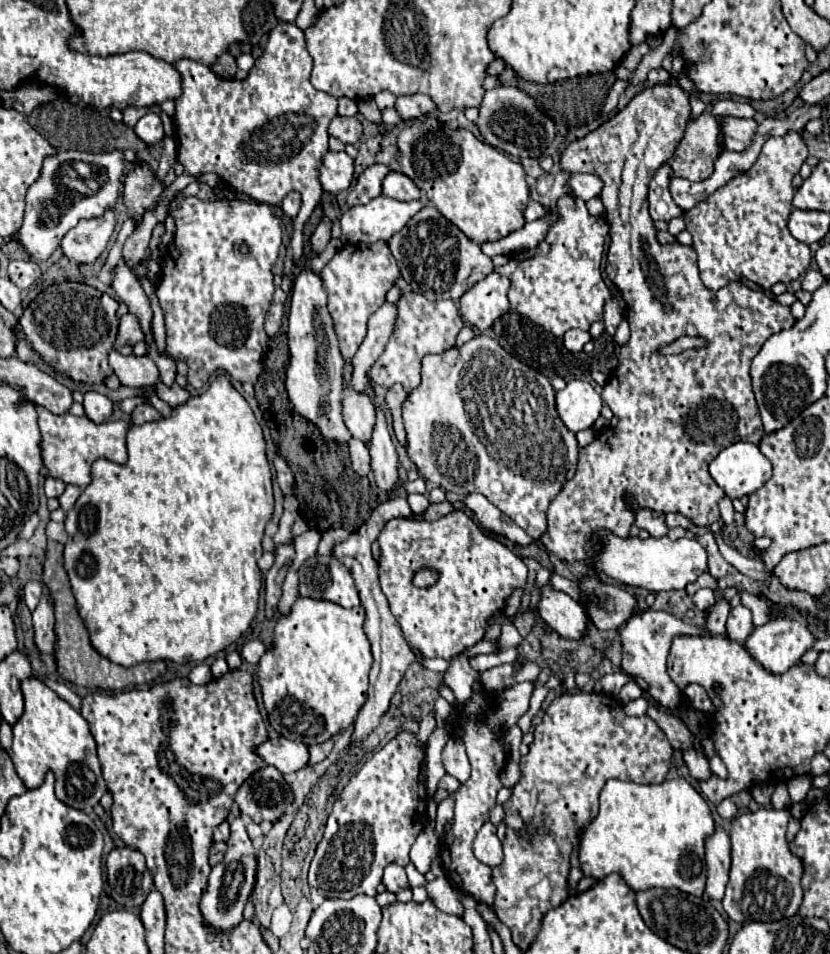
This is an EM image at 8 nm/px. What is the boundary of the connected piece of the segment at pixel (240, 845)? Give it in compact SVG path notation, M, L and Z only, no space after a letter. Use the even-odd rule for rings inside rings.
M236 818L230 822L228 852L224 854L224 860L212 868L212 874L208 878L208 890L200 904L204 920L222 930L230 930L232 926L236 926L242 920L244 902L254 888L254 876L256 876L256 850L246 834L242 818Z

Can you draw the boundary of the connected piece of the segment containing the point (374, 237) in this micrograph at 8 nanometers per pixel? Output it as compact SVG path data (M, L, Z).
M378 196L374 200L370 200L368 204L364 206L354 206L354 208L348 208L340 218L341 236L340 240L344 245L352 244L358 245L372 244L372 242L378 242L378 240L390 240L392 234L400 232L406 222L426 206L424 200L410 200L410 202L400 202L400 200L390 200L386 196Z

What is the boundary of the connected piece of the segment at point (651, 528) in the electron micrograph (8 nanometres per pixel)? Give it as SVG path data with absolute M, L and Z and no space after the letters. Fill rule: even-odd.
M626 494L624 502L634 512L636 526L648 530L652 536L666 536L668 526L664 522L664 514L662 512L656 512L656 510L650 510L650 508L642 508L632 494Z

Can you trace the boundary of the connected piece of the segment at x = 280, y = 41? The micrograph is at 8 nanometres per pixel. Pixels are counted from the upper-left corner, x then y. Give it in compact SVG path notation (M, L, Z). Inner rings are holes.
M280 22L268 38L264 56L256 60L254 68L244 80L220 78L210 68L192 60L180 60L174 66L184 80L182 88L184 92L180 100L176 100L176 114L174 114L176 136L180 144L178 162L184 166L184 172L186 174L218 172L218 176L224 182L228 182L236 192L270 206L280 206L282 198L292 190L300 192L301 207L293 222L290 243L294 252L294 263L297 265L304 250L304 225L322 194L322 186L318 180L318 164L322 162L322 156L328 152L328 126L336 116L338 108L334 96L320 92L310 84L312 60L310 54L306 52L304 30L300 30L296 24Z

